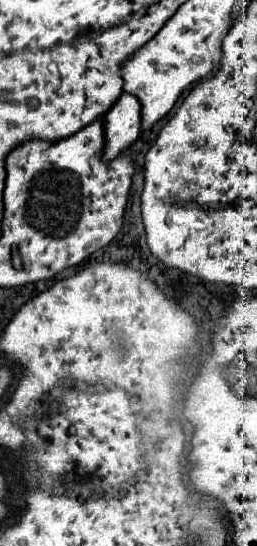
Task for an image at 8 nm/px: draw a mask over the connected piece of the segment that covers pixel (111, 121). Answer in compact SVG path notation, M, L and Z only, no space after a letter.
M122 94L120 100L104 116L104 154L102 160L114 160L120 152L130 148L140 136L140 102Z

